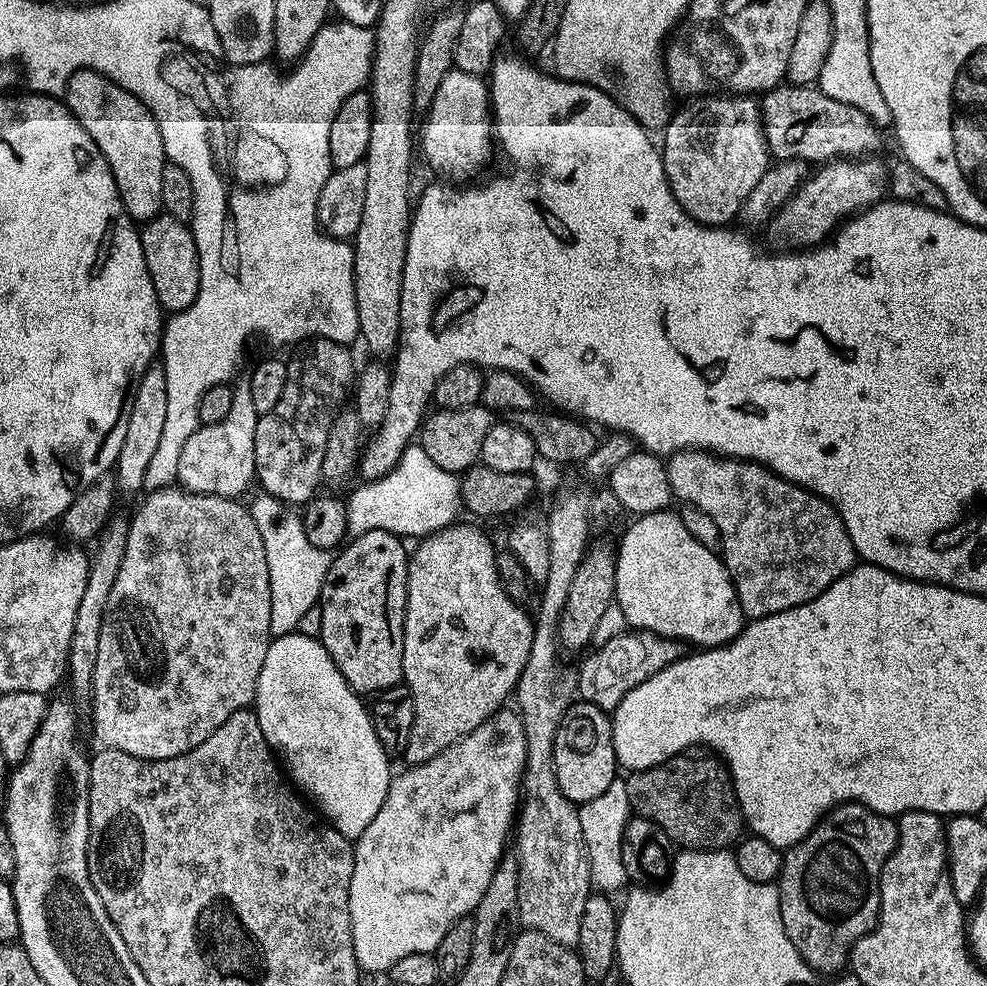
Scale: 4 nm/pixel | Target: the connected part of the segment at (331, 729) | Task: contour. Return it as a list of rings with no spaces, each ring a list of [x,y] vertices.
[[[301,634],[273,639],[268,645],[266,662],[258,678],[254,711],[269,748],[278,754],[291,783],[301,793],[309,792],[312,795],[311,803],[319,809],[323,819],[342,835],[349,838],[362,835],[366,826],[374,822],[374,814],[382,810],[382,802],[393,777],[393,773],[388,772],[390,757],[378,742],[365,701],[346,682],[332,655],[324,649],[319,639]]]

